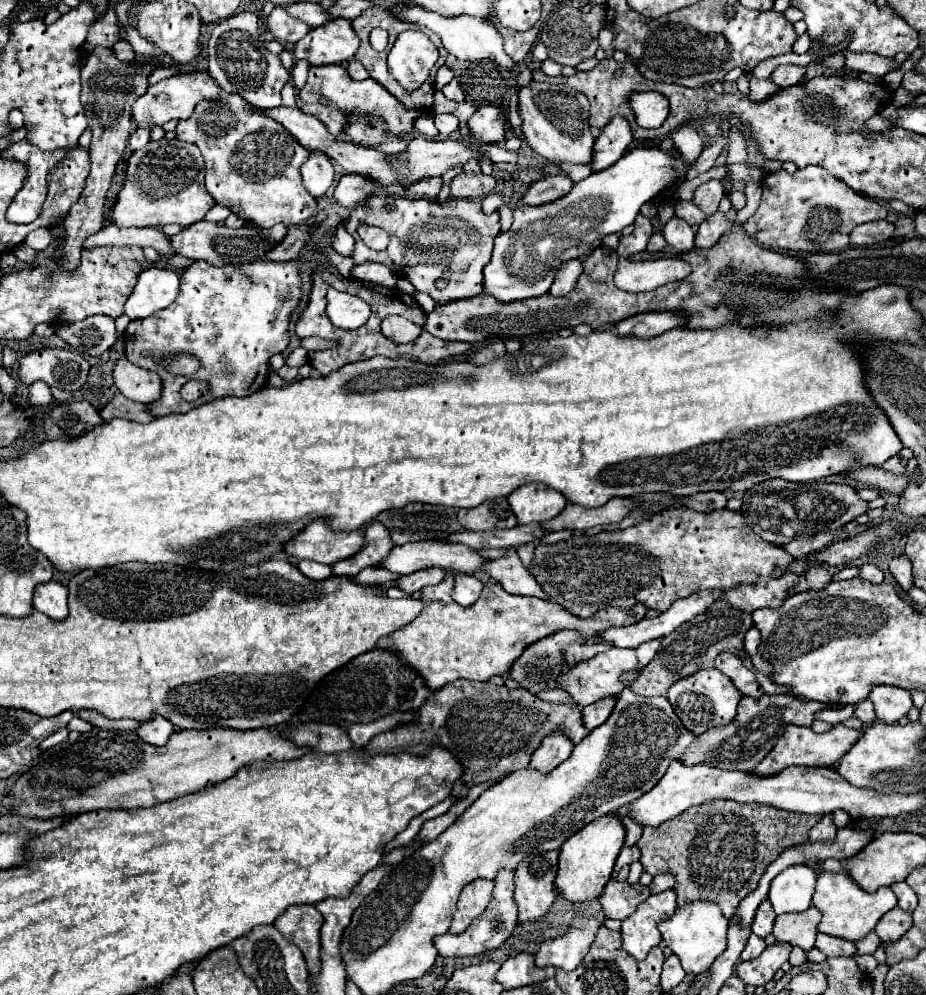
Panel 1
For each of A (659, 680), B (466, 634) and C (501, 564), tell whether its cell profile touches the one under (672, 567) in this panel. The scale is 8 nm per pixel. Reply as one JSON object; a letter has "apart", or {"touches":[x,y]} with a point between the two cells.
{"A":{"touches":[734,608]},"B":{"touches":[589,616]},"C":{"touches":[540,585]}}

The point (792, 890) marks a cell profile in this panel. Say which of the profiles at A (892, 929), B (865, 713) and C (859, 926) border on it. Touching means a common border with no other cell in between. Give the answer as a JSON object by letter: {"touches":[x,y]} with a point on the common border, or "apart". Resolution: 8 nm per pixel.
{"A":"apart","B":"apart","C":{"touches":[815,889]}}

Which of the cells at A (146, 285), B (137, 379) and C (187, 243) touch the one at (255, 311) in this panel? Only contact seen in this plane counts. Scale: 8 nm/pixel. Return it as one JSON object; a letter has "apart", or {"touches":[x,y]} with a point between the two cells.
{"A":{"touches":[167,306]},"B":{"touches":[147,370]},"C":{"touches":[226,264]}}

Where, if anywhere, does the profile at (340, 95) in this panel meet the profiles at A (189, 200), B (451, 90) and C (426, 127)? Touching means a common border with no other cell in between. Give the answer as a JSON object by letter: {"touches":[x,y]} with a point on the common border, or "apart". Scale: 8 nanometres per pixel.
{"A":"apart","B":"apart","C":{"touches":[414,121]}}

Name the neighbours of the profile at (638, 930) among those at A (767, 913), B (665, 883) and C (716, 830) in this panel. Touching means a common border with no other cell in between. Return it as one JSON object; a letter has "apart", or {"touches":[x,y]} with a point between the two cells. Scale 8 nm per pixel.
{"A":"apart","B":{"touches":[662,891]},"C":{"touches":[676,897]}}

